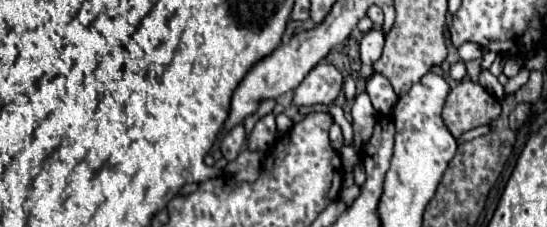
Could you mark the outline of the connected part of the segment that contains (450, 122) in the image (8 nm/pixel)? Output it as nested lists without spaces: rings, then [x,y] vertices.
[[[463,80],[447,96],[443,120],[449,132],[459,138],[463,132],[489,124],[499,116],[499,110],[501,104],[483,86]]]

